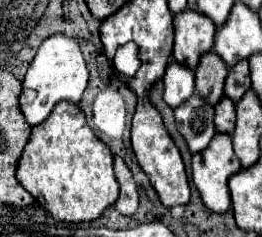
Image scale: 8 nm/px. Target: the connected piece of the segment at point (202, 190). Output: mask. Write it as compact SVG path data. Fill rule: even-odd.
M217 133L211 145L193 157L193 183L205 203L213 213L227 213L231 207L227 181L241 171L241 165L233 153L231 137Z

